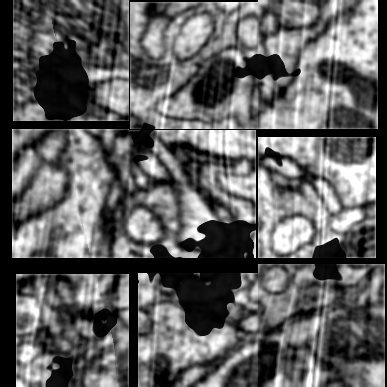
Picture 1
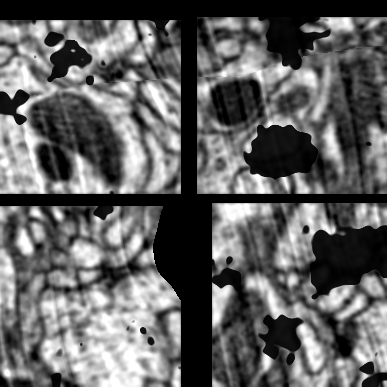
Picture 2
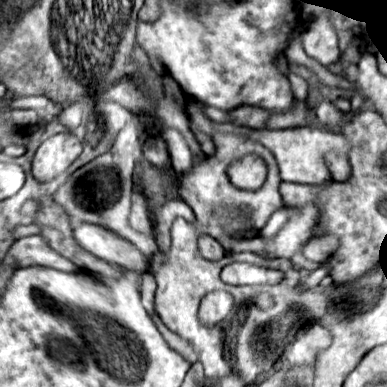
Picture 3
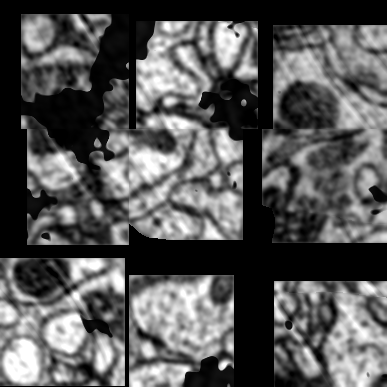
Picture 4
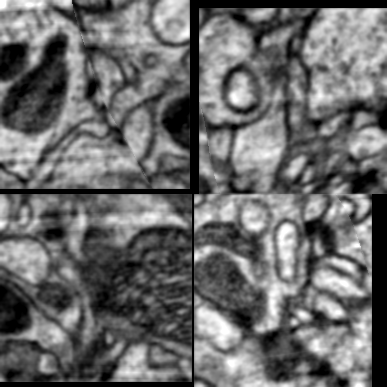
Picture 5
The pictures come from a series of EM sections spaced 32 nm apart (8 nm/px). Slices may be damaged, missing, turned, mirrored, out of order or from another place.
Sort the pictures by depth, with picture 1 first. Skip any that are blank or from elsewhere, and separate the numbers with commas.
1, 4, 3, 5, 2

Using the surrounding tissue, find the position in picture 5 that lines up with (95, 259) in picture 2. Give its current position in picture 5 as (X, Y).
(375, 135)

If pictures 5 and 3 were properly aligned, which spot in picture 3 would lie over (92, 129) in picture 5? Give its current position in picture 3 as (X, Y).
(149, 293)

